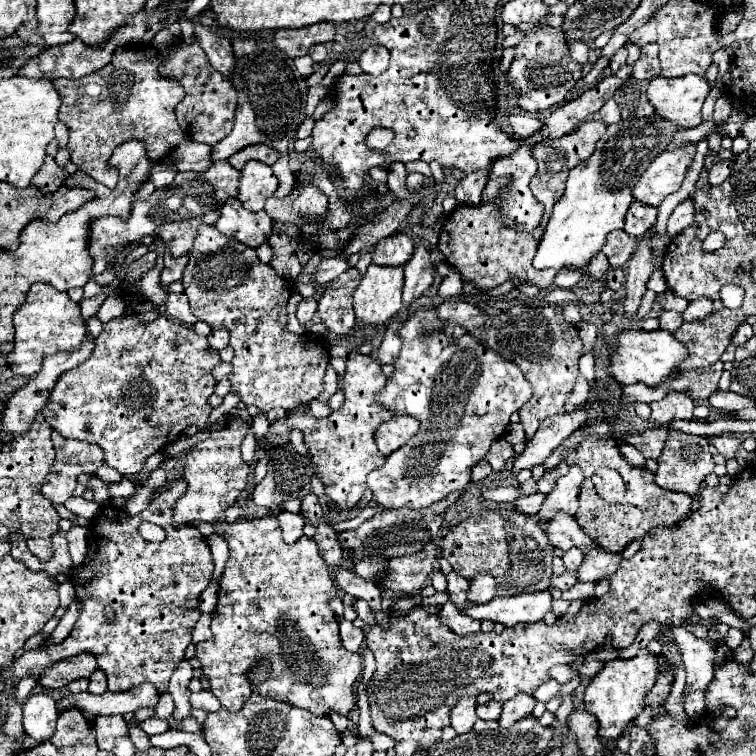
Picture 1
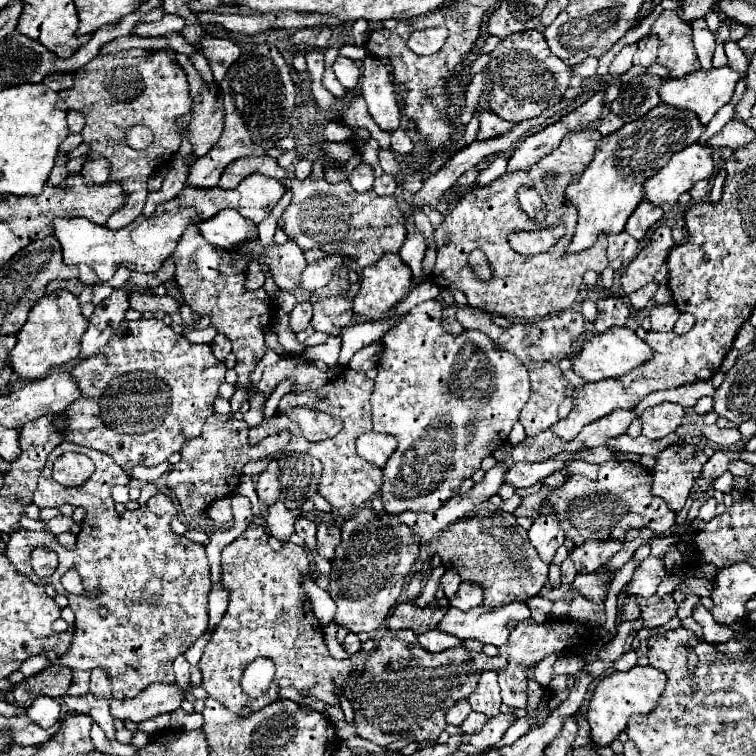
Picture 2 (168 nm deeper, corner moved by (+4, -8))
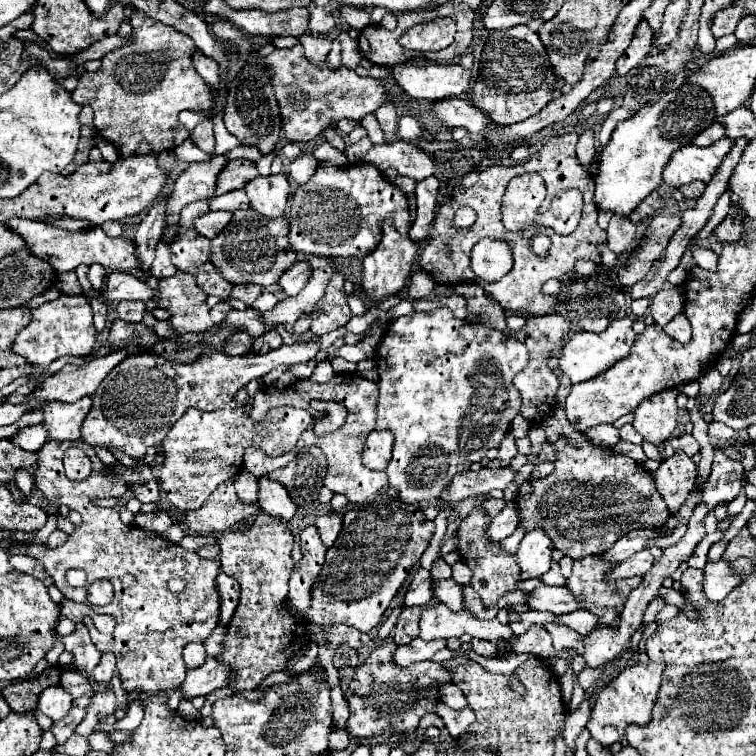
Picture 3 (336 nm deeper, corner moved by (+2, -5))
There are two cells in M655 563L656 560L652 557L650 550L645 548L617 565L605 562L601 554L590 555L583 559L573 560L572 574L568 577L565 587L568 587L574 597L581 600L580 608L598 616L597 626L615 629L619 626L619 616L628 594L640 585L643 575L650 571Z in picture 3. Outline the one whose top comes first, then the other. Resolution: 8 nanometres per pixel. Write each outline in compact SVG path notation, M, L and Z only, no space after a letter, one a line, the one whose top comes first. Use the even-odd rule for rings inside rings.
M643 549L643 551L637 551L633 557L621 561L621 564L617 564L609 574L607 578L609 581L617 581L621 579L629 579L635 576L643 576L647 571L652 569L656 560L652 557L652 553L649 549Z
M601 554L573 560L572 574L570 574L570 577L568 577L565 583L565 587L568 587L568 590L573 593L574 597L581 600L580 608L598 616L597 626L606 626L612 629L619 626L619 616L628 594L640 585L643 578L643 576L635 576L629 579L609 581L607 574L609 574L615 566L615 564L605 562Z

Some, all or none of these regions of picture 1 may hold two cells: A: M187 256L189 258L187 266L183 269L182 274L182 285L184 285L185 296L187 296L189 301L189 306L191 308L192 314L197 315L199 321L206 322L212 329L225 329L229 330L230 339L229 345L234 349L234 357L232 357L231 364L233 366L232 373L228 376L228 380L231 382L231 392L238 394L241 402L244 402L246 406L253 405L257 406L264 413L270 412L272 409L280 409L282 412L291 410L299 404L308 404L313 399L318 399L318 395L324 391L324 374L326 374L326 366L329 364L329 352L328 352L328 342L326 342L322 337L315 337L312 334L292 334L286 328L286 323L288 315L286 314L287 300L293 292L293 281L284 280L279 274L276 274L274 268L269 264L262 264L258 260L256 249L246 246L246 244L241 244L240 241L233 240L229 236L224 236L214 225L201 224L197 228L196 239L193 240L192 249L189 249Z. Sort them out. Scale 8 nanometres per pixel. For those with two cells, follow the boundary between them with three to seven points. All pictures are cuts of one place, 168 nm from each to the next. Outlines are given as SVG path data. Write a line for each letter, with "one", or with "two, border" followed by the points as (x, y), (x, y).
A: one

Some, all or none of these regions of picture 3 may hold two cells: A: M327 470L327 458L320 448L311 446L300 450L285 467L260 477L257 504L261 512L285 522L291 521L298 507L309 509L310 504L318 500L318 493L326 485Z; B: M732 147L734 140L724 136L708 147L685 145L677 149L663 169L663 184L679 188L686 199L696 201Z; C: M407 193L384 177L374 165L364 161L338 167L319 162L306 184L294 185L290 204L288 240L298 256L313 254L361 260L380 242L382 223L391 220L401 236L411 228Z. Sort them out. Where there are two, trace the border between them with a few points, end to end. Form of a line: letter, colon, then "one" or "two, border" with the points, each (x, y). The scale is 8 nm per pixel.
A: two, border (269, 474), (271, 479), (277, 480), (287, 490), (289, 497), (297, 507)
B: two, border (705, 184), (697, 179), (685, 183), (679, 188)
C: one

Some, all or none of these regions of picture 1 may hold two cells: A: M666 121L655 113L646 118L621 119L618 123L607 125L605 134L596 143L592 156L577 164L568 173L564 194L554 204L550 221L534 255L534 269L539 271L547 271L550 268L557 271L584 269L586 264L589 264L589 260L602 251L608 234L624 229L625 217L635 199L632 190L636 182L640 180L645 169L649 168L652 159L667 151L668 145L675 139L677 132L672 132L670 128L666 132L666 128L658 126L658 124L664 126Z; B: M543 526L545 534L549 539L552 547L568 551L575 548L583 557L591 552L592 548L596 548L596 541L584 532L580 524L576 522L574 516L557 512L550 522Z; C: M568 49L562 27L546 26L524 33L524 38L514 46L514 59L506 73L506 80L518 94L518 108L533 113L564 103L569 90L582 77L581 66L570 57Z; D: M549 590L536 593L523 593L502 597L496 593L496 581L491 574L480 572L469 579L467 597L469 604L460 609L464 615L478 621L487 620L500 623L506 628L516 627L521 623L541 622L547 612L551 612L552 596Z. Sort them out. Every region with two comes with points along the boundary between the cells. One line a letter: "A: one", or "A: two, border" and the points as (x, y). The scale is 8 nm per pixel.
A: one
B: one
C: one
D: two, border (497, 595), (483, 603), (469, 602)

